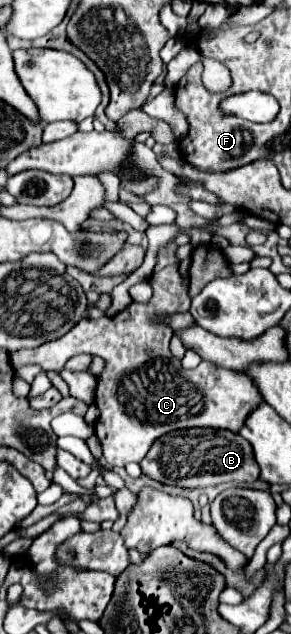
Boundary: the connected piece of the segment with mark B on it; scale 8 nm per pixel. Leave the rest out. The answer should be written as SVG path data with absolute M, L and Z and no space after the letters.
M179 429L159 437L145 459L141 469L151 479L185 489L211 487L229 481L253 483L259 479L259 467L253 459L251 445L239 435L225 429Z

